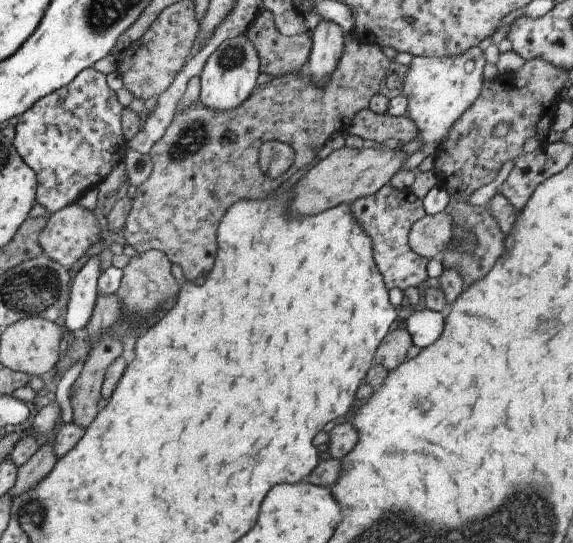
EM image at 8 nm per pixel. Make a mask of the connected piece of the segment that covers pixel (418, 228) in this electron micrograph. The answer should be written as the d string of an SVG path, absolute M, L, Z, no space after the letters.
M443 210L432 215L423 214L409 229L408 245L410 249L420 257L426 258L427 260L438 258L451 240L451 230L452 216L447 211Z

